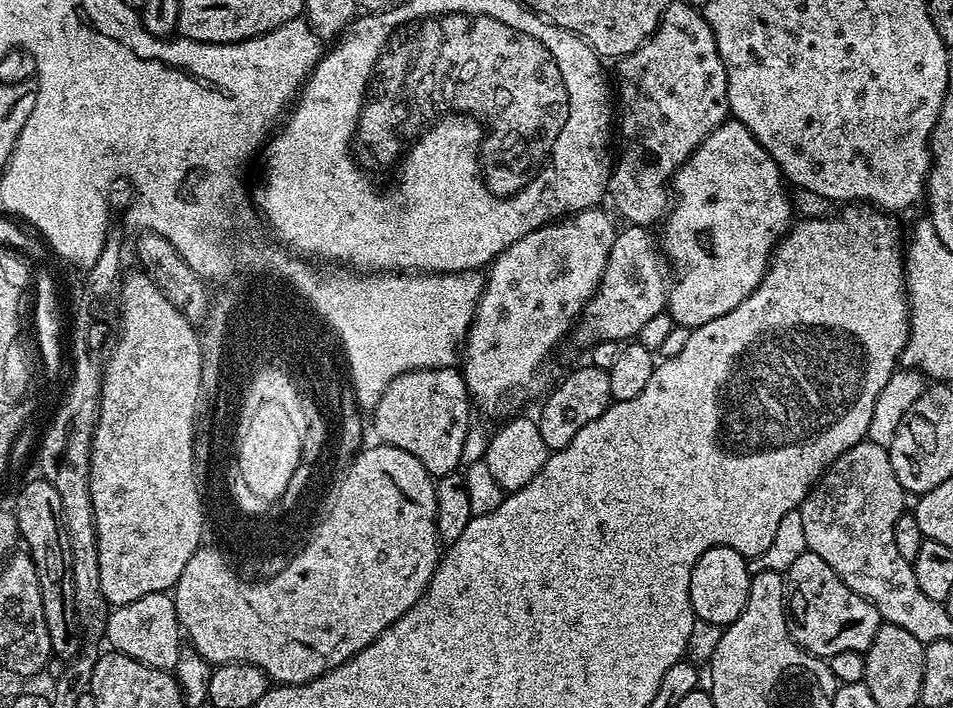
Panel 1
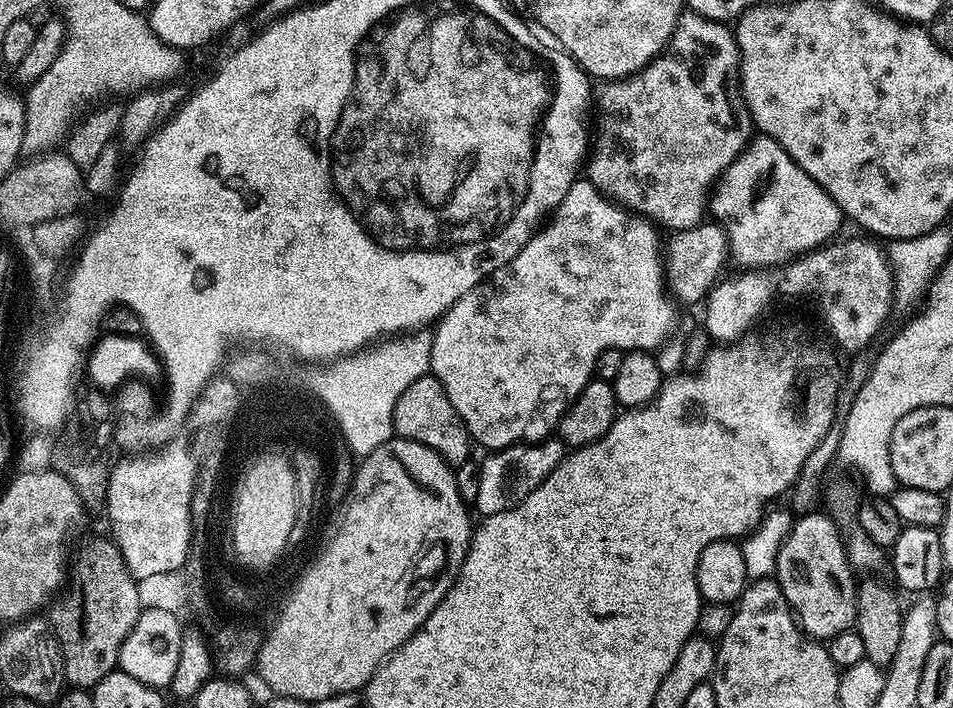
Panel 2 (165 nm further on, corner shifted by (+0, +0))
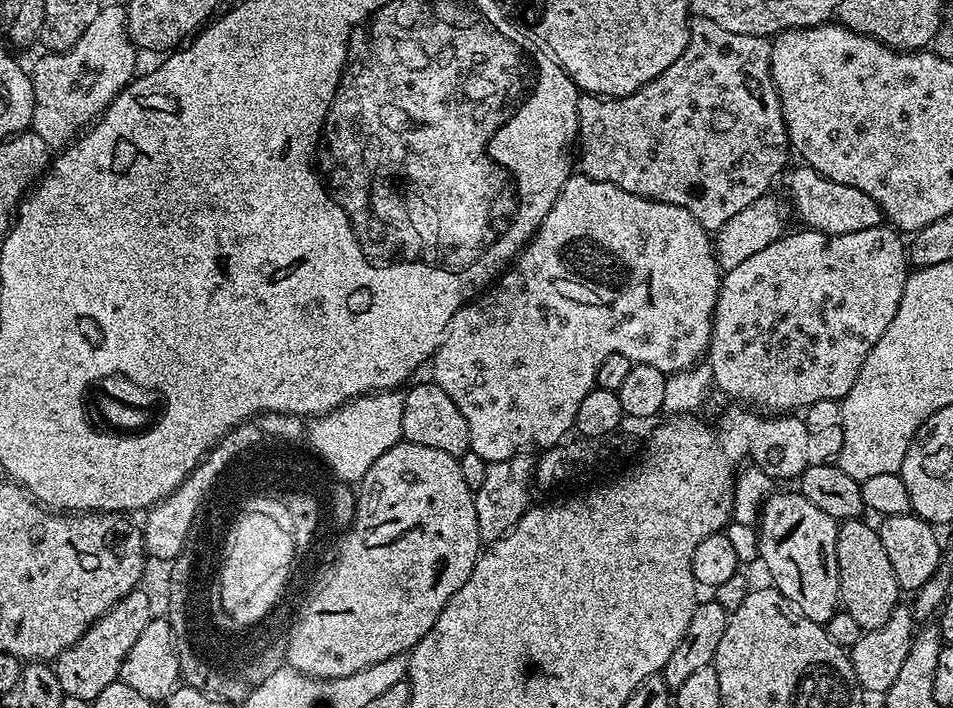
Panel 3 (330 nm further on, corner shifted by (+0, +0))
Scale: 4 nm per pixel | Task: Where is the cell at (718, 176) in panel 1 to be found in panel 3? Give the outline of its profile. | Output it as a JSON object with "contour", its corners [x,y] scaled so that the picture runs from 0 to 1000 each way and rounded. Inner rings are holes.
{"contour":[[[847,234],[838,236],[824,242],[821,260],[823,254],[828,280],[835,287],[835,299],[844,315],[841,318],[854,328],[865,328],[868,333],[878,333],[921,322],[929,315],[927,297],[921,291],[921,285],[917,285],[917,280],[913,280],[913,274],[905,274],[905,268],[896,263],[884,263],[884,257],[875,257]]]}

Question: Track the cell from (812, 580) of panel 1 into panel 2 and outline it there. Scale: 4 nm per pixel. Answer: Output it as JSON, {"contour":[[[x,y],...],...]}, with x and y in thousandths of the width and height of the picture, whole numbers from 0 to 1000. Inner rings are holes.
{"contour":[[[857,720],[848,727],[841,727],[832,739],[829,754],[816,782],[812,816],[818,823],[821,839],[845,898],[857,905],[867,907],[875,895],[884,895],[898,879],[898,833],[896,804],[890,794],[890,777],[886,771],[882,747],[876,734],[864,722]]]}

